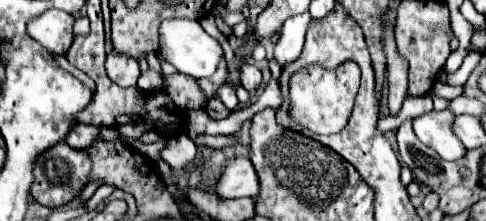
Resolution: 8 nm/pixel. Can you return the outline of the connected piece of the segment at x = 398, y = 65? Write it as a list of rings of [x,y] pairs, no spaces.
[[[383,16],[385,24],[383,49],[387,58],[387,84],[389,87],[389,114],[395,116],[401,110],[405,100],[405,88],[408,88],[408,64],[395,46],[394,29],[389,18]]]

